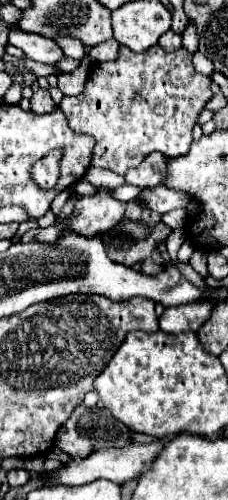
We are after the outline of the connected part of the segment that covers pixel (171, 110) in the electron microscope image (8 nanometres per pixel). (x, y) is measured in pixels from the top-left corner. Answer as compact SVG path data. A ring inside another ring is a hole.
M158 45L146 49L144 53L132 53L132 49L120 47L118 59L94 65L86 83L86 91L76 97L64 97L60 101L60 109L68 117L68 125L73 131L96 139L90 167L124 175L128 169L138 167L152 151L160 151L166 157L180 157L180 153L188 153L192 145L192 127L204 103L212 97L210 83L210 77L204 77L194 69L192 55L184 47L172 53L166 53Z

